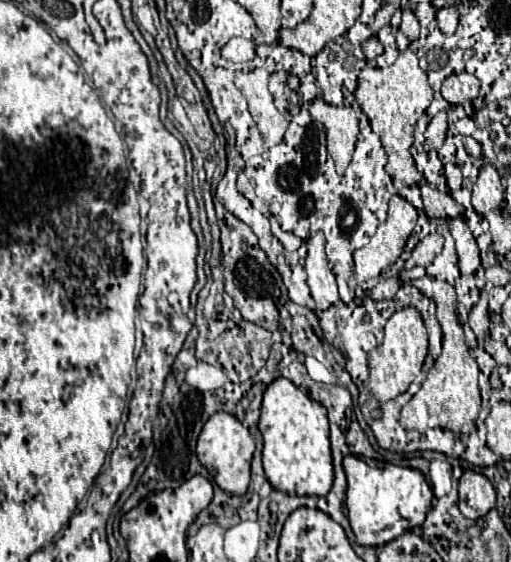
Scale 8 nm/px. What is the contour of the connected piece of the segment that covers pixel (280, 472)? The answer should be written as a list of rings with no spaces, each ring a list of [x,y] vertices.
[[[278,377],[263,394],[258,429],[264,439],[264,473],[274,489],[290,495],[328,495],[334,469],[328,443],[328,413],[322,403],[310,399],[286,377]]]

